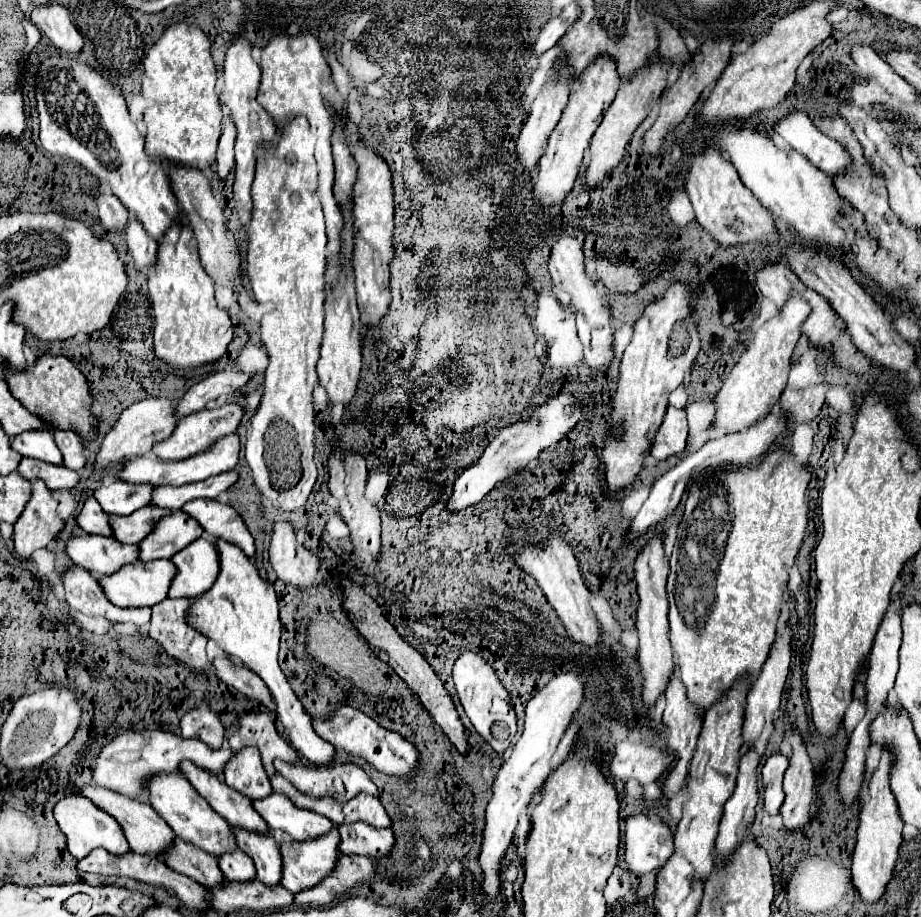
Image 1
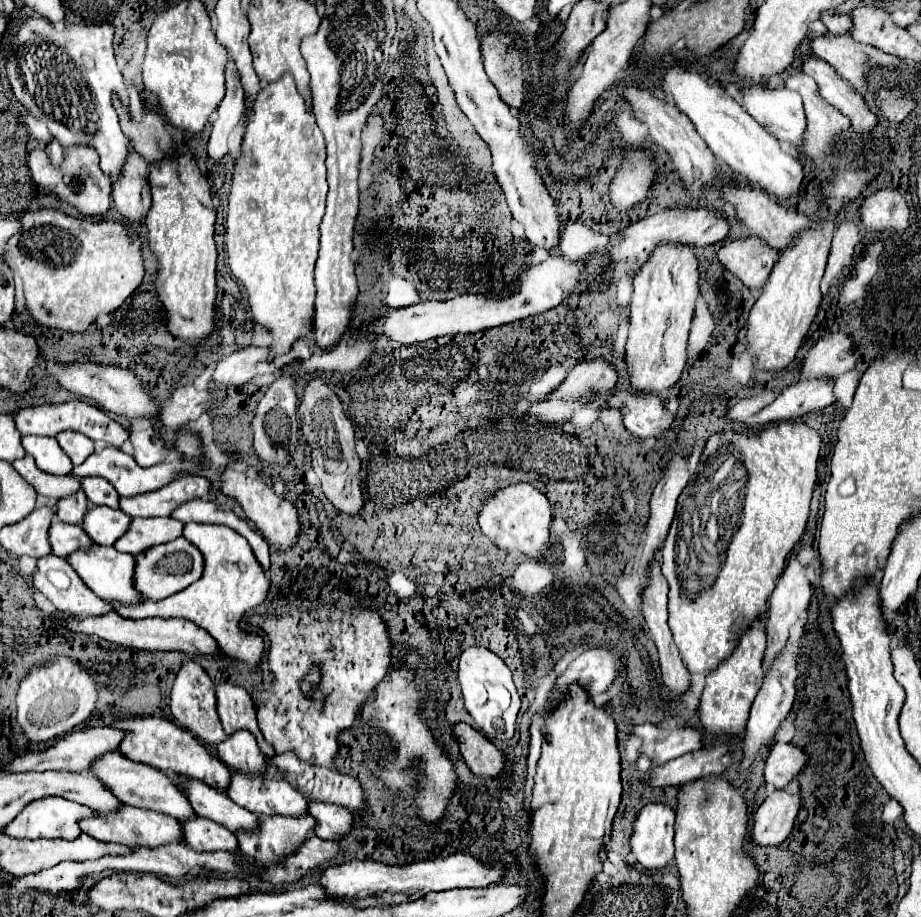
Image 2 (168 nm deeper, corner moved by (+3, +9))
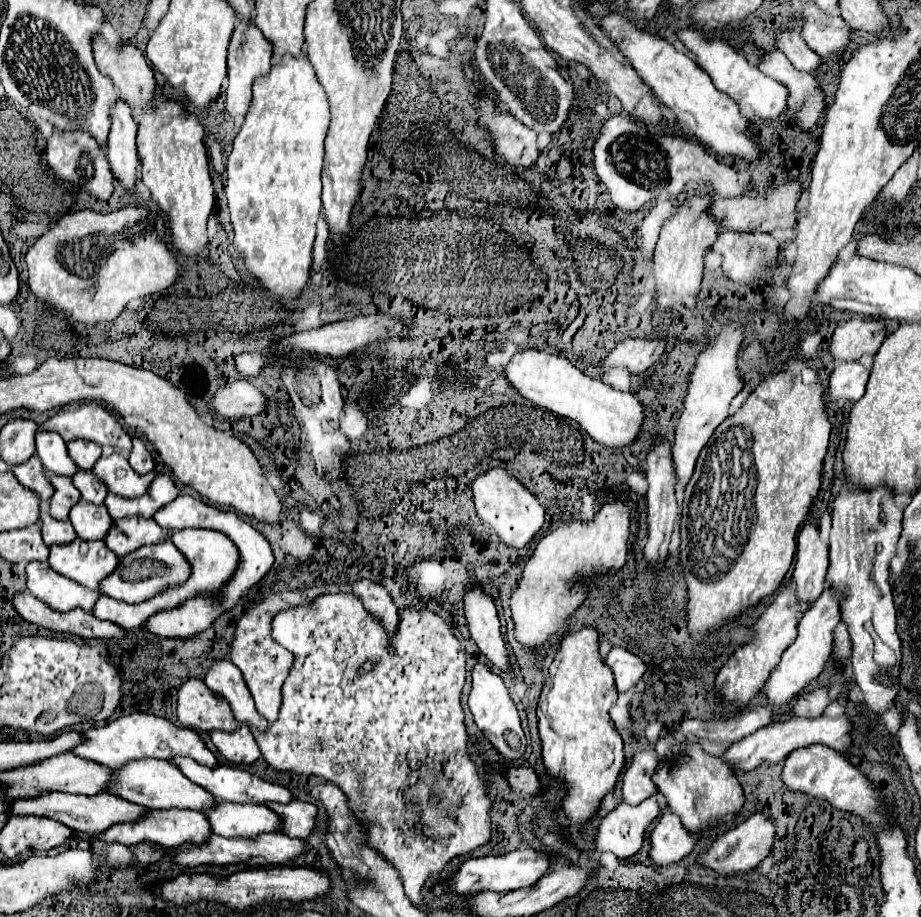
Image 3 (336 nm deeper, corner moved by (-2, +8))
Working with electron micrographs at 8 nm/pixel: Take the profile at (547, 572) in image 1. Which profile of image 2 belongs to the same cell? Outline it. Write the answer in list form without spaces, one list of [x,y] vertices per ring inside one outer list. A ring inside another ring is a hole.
[[[511,484],[497,490],[487,498],[479,510],[479,526],[487,538],[497,540],[505,550],[517,550],[531,558],[547,556],[549,530],[551,530],[551,504],[533,484]]]

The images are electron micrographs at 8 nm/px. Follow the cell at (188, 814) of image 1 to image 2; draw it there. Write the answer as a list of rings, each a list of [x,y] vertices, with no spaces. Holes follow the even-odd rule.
[[[109,752],[109,754],[103,754],[101,758],[97,758],[97,762],[93,762],[93,766],[89,766],[89,770],[107,790],[113,790],[113,794],[117,794],[117,798],[123,804],[163,812],[163,814],[169,814],[177,820],[187,820],[187,818],[195,816],[193,808],[189,806],[189,800],[185,798],[181,788],[175,784],[173,776],[163,774],[161,770],[157,770],[153,766],[129,762],[119,752]]]

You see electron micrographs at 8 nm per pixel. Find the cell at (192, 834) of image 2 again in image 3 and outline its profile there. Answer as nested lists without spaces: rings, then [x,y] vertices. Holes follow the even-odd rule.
[[[166,809],[166,811],[154,811],[150,819],[142,819],[142,823],[120,823],[110,827],[110,831],[104,831],[98,835],[104,841],[120,841],[128,845],[136,845],[142,841],[154,841],[164,847],[180,847],[186,843],[192,845],[204,845],[212,837],[212,827],[210,821],[206,819],[204,813],[192,811],[192,809]]]

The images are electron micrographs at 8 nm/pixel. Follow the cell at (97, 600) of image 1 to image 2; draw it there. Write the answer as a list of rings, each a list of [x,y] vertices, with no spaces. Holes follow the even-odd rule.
[[[55,554],[43,556],[37,560],[37,572],[33,574],[33,586],[43,592],[59,612],[69,612],[69,614],[77,614],[77,616],[101,616],[101,614],[109,614],[113,608],[97,598],[97,594],[93,594],[85,582],[81,582],[81,578],[77,576],[77,572],[73,572],[73,568],[63,560],[57,558]]]

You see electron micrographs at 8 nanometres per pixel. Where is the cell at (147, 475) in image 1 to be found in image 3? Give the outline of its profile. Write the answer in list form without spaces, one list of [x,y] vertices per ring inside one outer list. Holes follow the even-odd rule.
[[[116,451],[110,455],[102,455],[96,461],[96,465],[92,467],[92,473],[98,479],[102,479],[114,495],[130,497],[130,499],[146,495],[154,477],[160,475],[156,469],[148,475],[136,475],[136,471],[130,467],[128,459]]]

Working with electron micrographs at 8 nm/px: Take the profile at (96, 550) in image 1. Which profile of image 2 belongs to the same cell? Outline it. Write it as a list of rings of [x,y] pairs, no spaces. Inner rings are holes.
[[[53,520],[51,528],[49,528],[49,544],[51,544],[51,550],[55,556],[65,558],[79,548],[81,550],[91,548],[93,540],[83,532],[81,526]]]

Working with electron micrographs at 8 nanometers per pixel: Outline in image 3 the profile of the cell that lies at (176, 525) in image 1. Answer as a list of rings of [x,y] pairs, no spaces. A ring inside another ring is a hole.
[[[130,517],[130,519],[116,519],[114,527],[110,527],[110,535],[106,535],[104,543],[120,557],[144,547],[156,545],[170,537],[170,529],[160,527],[154,519]]]

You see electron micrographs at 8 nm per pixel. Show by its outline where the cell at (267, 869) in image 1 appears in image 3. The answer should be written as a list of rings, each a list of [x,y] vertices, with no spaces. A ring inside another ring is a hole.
[[[138,759],[134,763],[128,763],[126,767],[120,767],[114,771],[114,783],[108,787],[108,791],[122,795],[126,801],[132,803],[140,803],[144,807],[150,809],[192,809],[192,811],[210,811],[216,807],[216,799],[214,795],[210,795],[204,787],[198,787],[196,783],[192,783],[186,775],[182,775],[182,771],[178,767],[174,767],[174,763],[170,761],[158,761],[158,759]]]

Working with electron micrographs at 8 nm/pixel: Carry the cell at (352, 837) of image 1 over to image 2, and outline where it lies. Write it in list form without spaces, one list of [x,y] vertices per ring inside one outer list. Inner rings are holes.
[[[309,802],[307,814],[317,818],[315,836],[323,840],[337,840],[351,828],[351,812],[341,806],[333,806],[327,802]]]

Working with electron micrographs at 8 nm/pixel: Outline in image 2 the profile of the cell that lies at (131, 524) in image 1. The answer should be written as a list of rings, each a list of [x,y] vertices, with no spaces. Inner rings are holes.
[[[89,504],[89,510],[85,512],[81,526],[85,534],[93,538],[93,542],[103,546],[113,546],[115,540],[121,538],[121,534],[125,534],[125,530],[129,528],[129,522],[131,518],[117,508]]]

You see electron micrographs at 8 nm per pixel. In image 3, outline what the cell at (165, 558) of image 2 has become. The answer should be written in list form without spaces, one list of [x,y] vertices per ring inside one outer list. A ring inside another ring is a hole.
[[[166,539],[164,543],[146,545],[122,557],[118,571],[114,571],[114,575],[108,575],[108,579],[102,581],[102,595],[110,595],[126,603],[144,603],[170,587],[184,585],[190,577],[190,571],[192,571],[192,565],[186,559],[186,555],[178,551],[178,547],[174,547],[170,539]]]

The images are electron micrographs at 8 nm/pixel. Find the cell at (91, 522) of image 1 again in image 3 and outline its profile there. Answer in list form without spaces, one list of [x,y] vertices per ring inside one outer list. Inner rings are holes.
[[[50,475],[50,481],[54,485],[54,497],[50,501],[50,515],[58,521],[68,521],[70,509],[82,499],[80,491],[74,487],[72,479],[66,479],[62,475]]]

